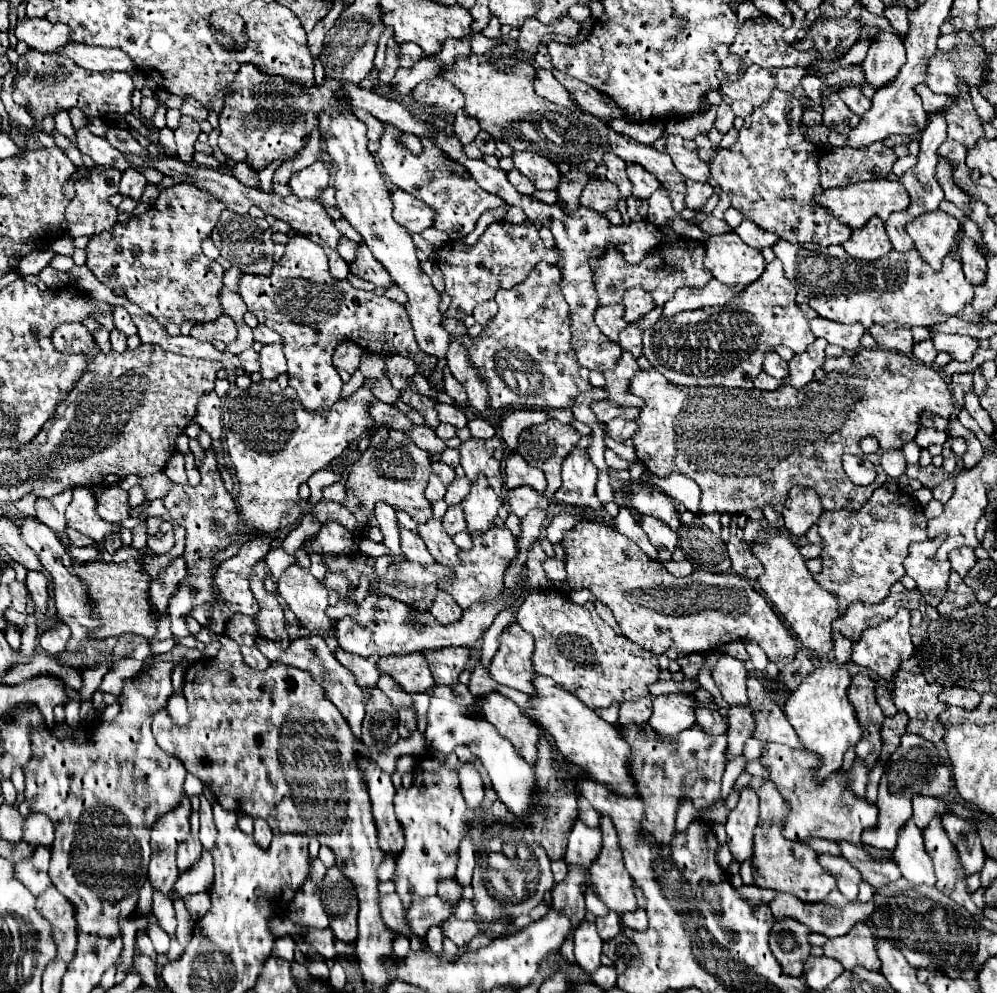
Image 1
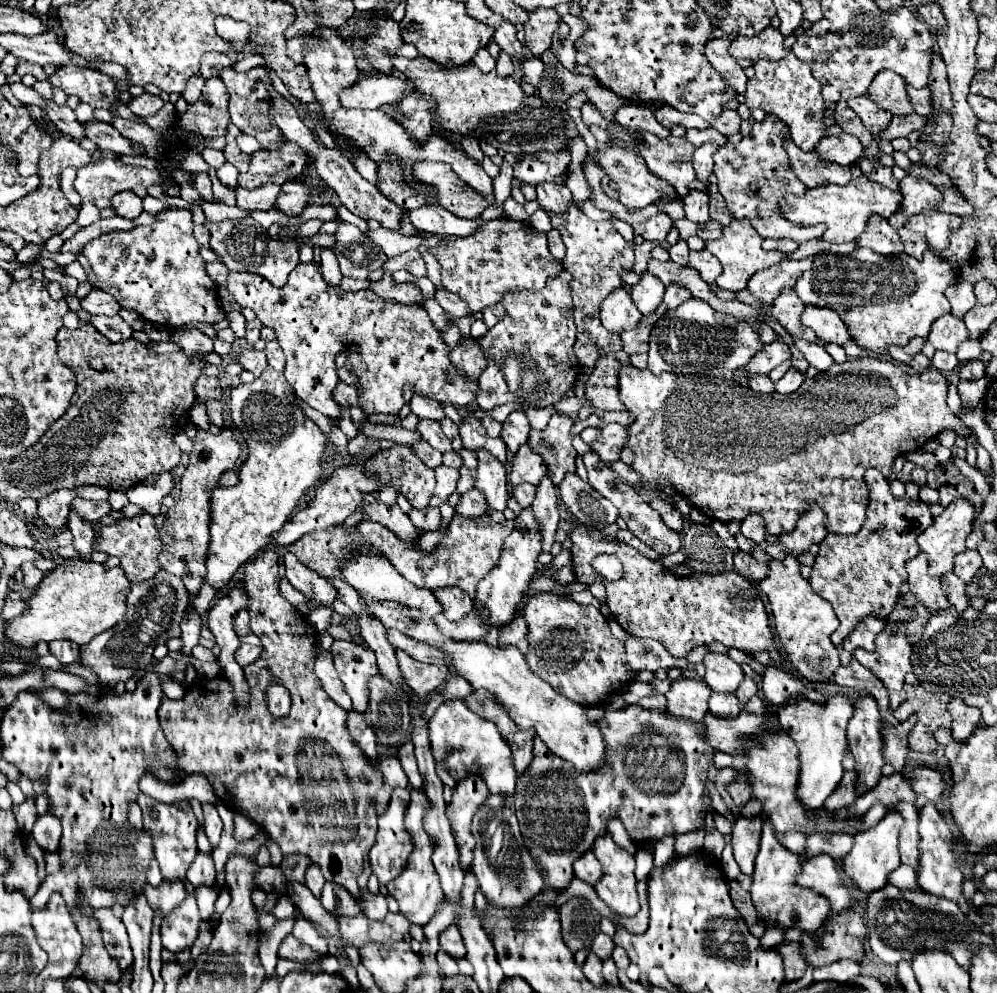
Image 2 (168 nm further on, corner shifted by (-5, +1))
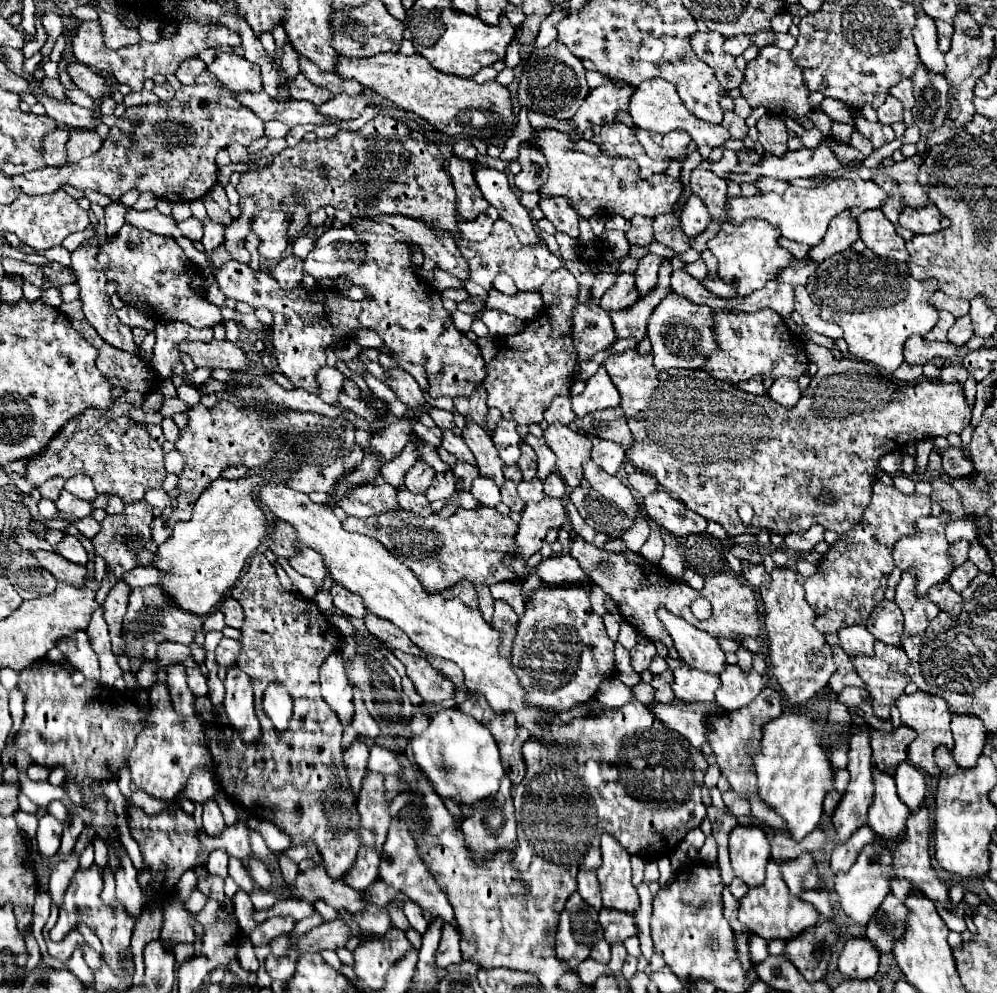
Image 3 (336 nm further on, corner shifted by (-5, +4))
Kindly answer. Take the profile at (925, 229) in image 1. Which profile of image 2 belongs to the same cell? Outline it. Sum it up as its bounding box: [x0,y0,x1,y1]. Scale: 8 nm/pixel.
[907,212,963,252]

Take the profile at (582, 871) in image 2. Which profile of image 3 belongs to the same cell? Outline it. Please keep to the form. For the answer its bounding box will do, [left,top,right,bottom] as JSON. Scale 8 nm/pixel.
[577,871,603,911]

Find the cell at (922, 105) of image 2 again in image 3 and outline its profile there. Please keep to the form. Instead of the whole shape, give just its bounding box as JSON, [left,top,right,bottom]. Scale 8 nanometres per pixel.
[889,81,915,109]

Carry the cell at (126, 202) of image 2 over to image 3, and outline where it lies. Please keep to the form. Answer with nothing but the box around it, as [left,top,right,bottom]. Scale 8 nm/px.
[99,201,127,241]

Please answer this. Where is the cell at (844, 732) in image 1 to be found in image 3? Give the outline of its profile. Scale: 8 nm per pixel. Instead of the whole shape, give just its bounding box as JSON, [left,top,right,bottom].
[753,713,833,841]

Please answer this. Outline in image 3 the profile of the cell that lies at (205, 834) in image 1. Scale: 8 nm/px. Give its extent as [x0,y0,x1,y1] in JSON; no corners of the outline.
[203,799,225,835]

